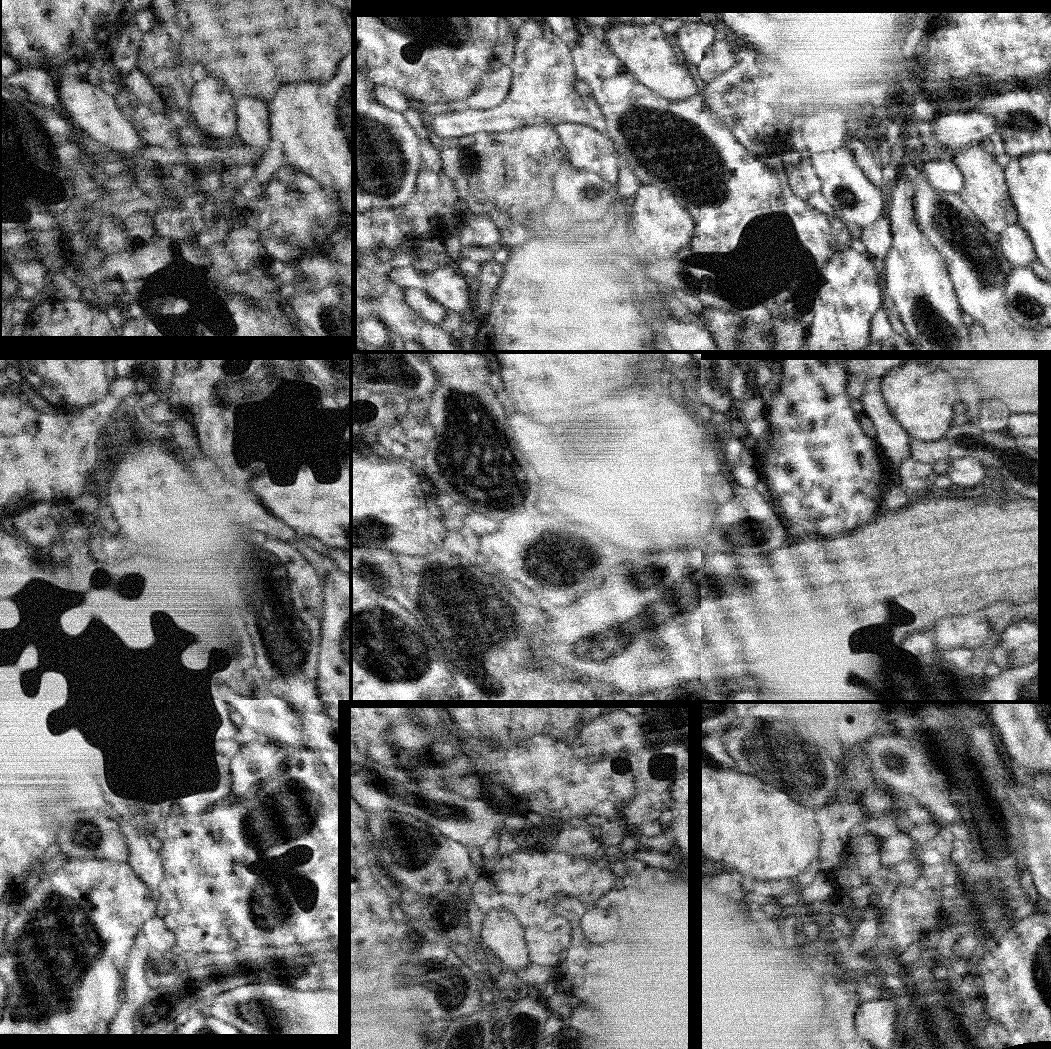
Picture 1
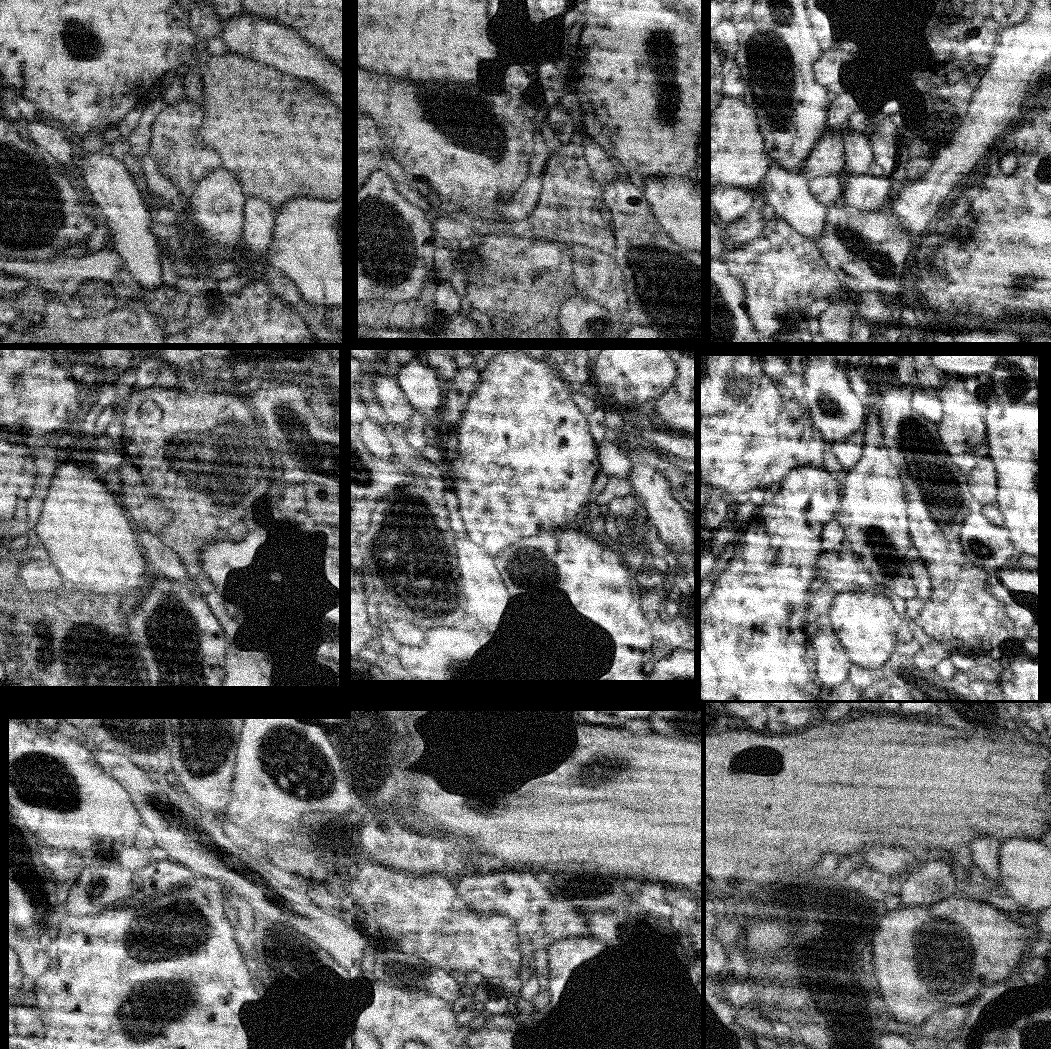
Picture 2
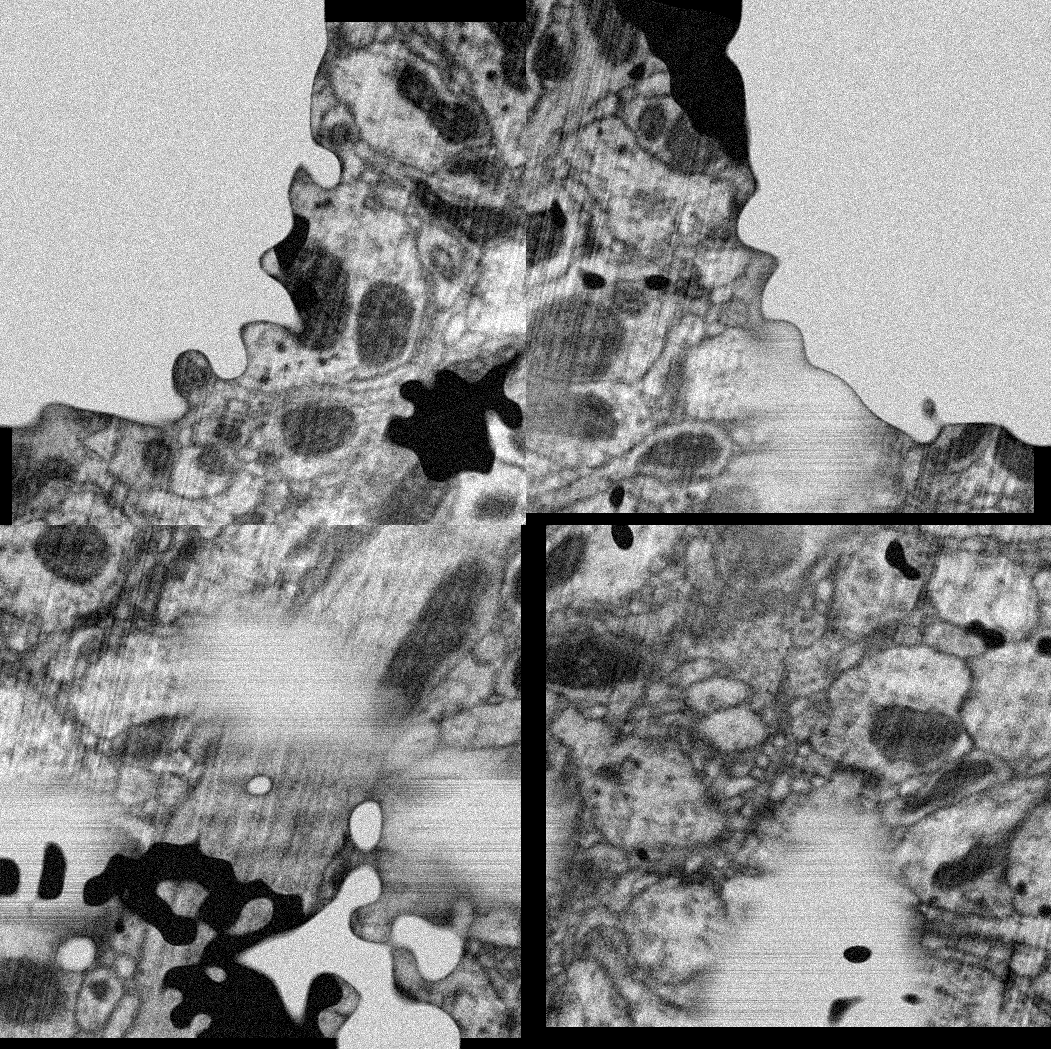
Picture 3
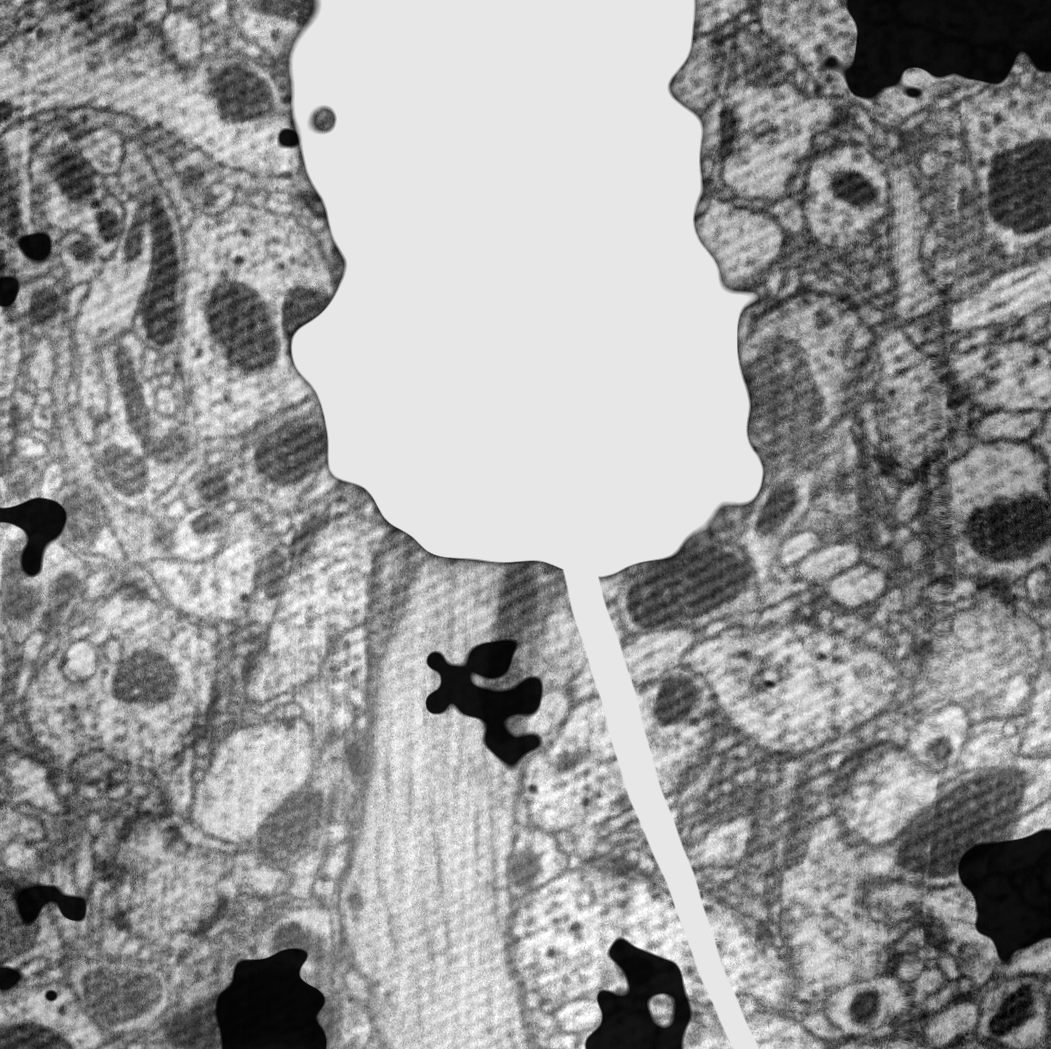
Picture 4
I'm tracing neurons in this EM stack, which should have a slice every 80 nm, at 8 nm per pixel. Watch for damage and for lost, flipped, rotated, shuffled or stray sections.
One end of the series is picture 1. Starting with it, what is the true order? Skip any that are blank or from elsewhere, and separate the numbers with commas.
1, 2, 4, 3

